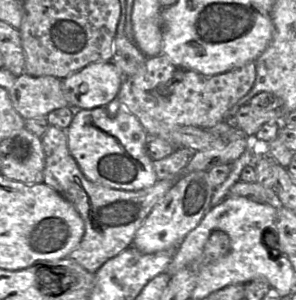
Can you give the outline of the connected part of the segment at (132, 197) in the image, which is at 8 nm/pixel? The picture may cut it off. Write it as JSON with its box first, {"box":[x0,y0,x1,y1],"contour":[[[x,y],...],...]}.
{"box":[40,125,175,274],"contour":[[[50,125],[40,138],[45,156],[43,183],[68,200],[84,222],[83,238],[67,258],[95,274],[106,261],[133,245],[136,232],[175,179],[158,180],[153,186],[136,191],[106,187],[83,175],[68,149],[66,130]]]}

